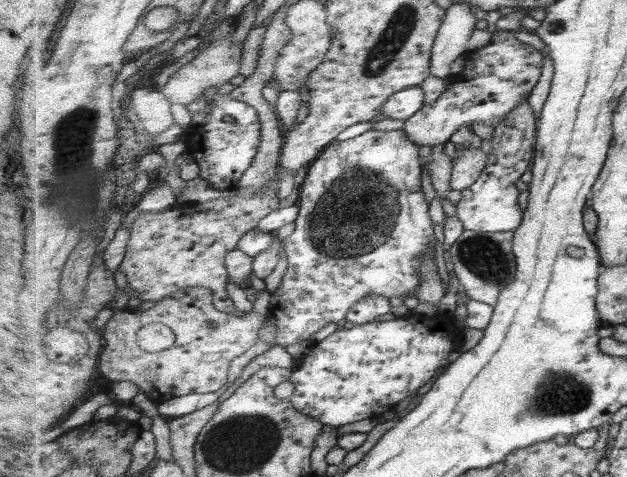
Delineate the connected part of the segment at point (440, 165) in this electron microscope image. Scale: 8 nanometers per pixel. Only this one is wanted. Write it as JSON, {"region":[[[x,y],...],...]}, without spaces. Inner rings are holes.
{"region":[[[422,145],[423,161],[429,161],[430,179],[436,191],[436,198],[446,199],[452,191],[453,159],[442,151],[441,145]]]}

